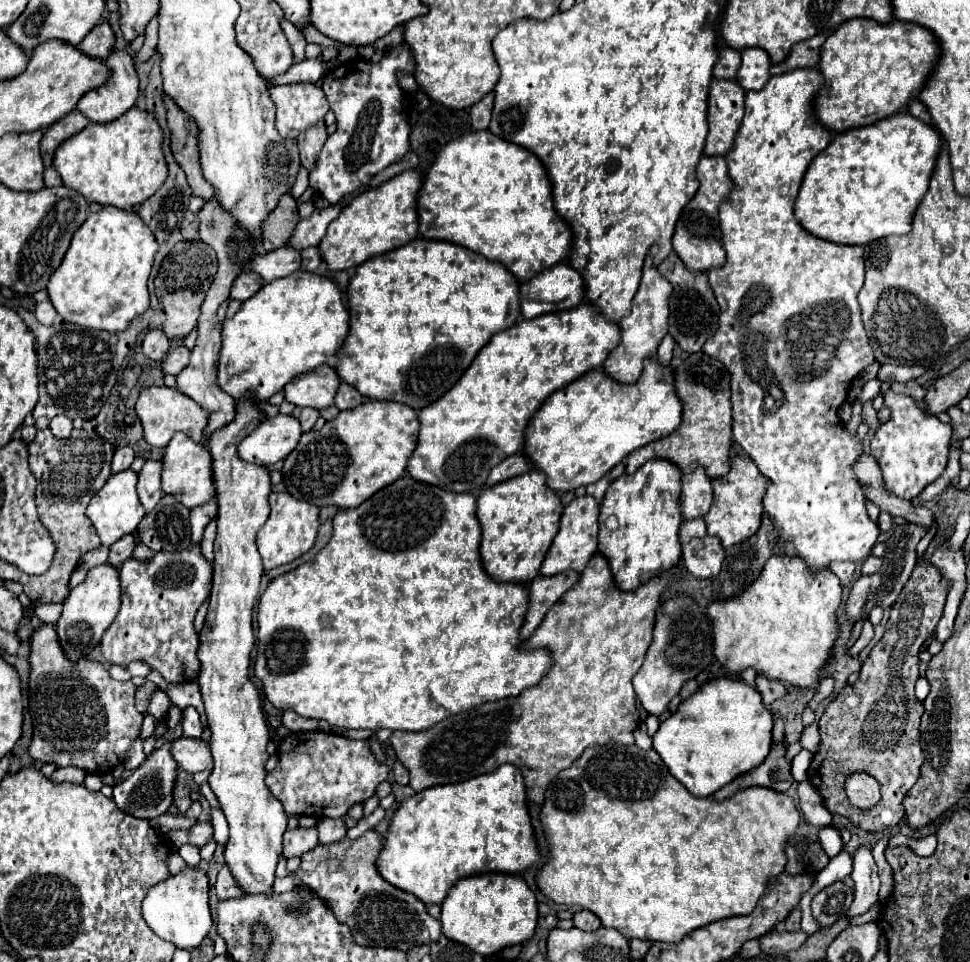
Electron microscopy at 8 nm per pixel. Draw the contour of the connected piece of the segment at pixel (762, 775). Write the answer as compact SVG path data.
M772 744L770 754L766 756L766 760L756 766L752 772L746 772L744 776L738 776L736 780L732 780L732 784L726 784L724 788L720 788L714 798L722 800L732 796L734 792L748 788L748 786L766 786L772 788L776 792L786 792L792 786L794 778L790 772L790 760L786 758L786 744Z

